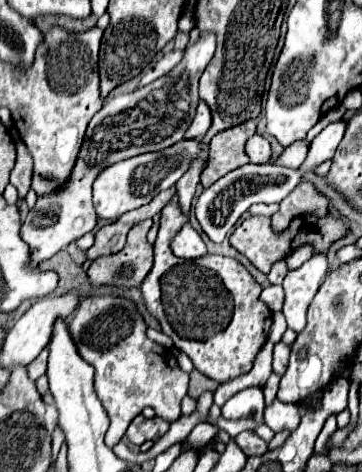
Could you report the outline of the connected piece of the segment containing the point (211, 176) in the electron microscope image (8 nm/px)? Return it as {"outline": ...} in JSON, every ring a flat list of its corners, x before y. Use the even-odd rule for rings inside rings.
{"outline":[[251,119,233,127,231,131,223,131,223,135,215,135,209,143,209,161,201,173,203,189,211,187,217,179,225,177,235,167,247,165,247,155,243,151,245,141,255,133,257,121]]}

